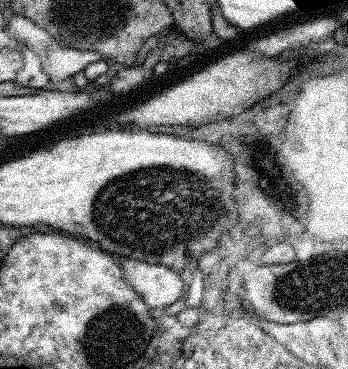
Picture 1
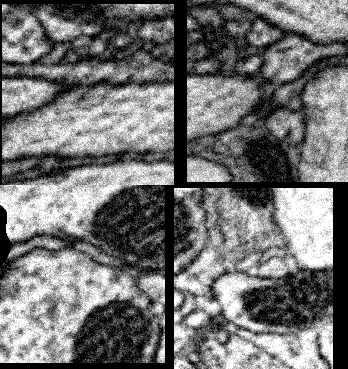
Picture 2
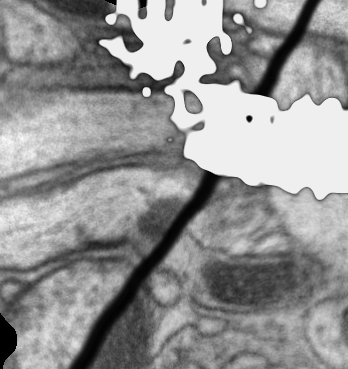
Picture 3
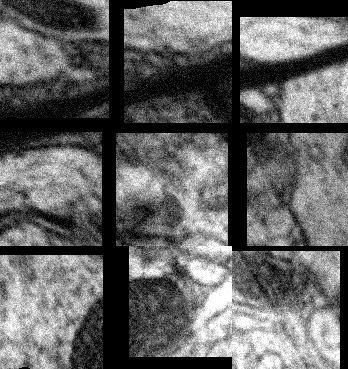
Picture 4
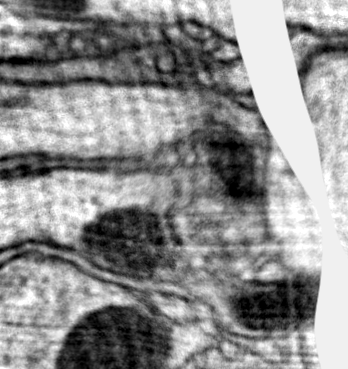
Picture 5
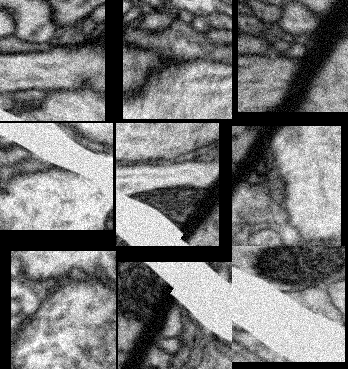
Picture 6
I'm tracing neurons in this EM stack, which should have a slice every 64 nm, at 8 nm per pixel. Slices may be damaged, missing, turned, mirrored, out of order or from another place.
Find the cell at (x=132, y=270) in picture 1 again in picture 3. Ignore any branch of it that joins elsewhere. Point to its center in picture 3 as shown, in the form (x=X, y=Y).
(x=167, y=288)

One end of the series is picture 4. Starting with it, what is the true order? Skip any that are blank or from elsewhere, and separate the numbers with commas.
4, 3, 5, 2, 6, 1

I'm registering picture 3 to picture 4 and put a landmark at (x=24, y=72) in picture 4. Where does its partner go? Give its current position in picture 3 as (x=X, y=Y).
(x=40, y=52)

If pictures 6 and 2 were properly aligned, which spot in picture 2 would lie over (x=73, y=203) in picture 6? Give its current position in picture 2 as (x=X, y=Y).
(x=52, y=197)

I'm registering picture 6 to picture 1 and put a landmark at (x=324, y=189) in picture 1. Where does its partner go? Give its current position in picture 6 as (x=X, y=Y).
(x=317, y=177)

